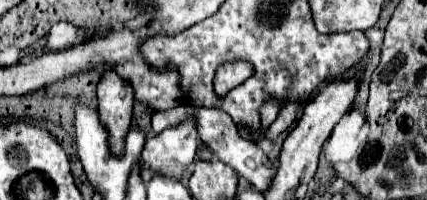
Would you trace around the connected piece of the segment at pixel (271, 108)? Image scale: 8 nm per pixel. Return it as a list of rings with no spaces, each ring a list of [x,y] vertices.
[[[269,101],[261,107],[261,131],[267,129],[275,121],[277,113],[279,113],[279,103],[277,101]]]

